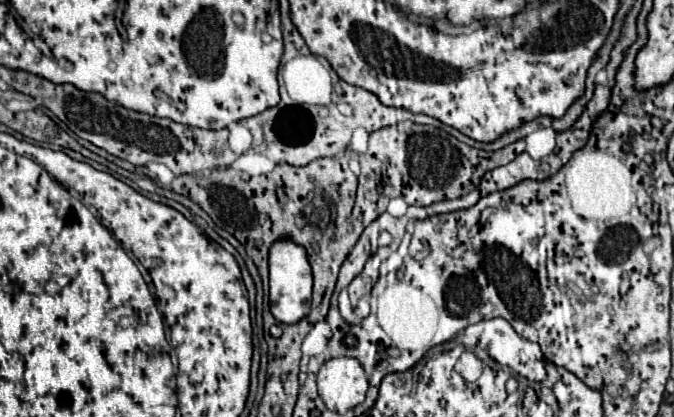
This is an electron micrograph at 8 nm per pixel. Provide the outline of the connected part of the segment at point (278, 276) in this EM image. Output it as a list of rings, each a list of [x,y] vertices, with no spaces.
[[[282,237],[270,245],[268,253],[268,269],[270,269],[270,311],[272,315],[286,325],[298,323],[308,317],[310,301],[312,301],[312,269],[308,263],[308,253],[302,245],[294,243],[290,237]]]

